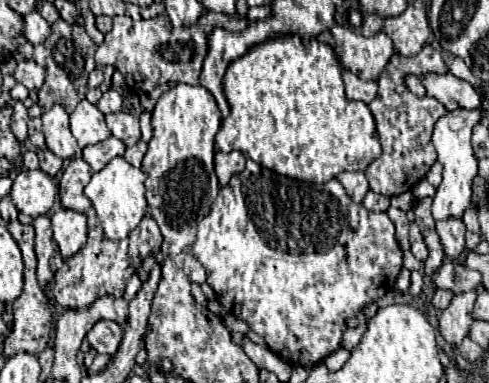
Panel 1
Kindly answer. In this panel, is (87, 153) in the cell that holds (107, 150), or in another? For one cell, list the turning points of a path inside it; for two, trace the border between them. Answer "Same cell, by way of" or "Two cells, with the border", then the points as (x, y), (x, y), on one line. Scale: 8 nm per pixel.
Same cell, by way of (97, 152)

